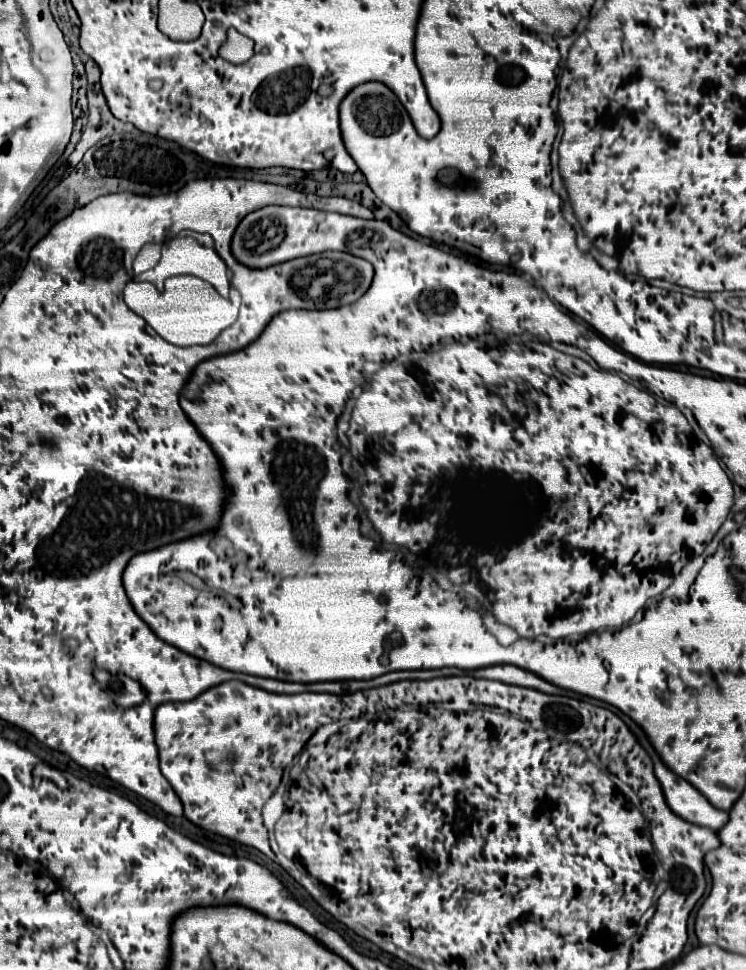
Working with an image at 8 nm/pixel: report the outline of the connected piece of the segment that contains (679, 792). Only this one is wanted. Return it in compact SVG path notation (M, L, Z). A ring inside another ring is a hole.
M629 722L629 728L631 732L637 736L639 744L647 750L647 754L651 756L653 764L655 764L655 776L663 788L663 794L665 794L665 800L669 804L669 808L681 816L683 820L691 822L691 824L699 824L699 826L705 826L705 828L711 828L711 830L721 830L727 820L729 820L729 814L723 812L723 810L717 810L715 806L711 806L707 802L707 798L695 790L687 780L679 778L677 774L673 774L659 758L659 754L655 752L655 748L649 744L645 732L635 724L635 722Z

